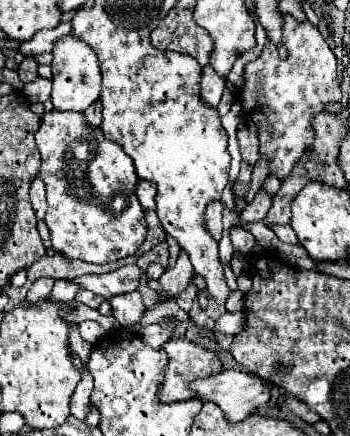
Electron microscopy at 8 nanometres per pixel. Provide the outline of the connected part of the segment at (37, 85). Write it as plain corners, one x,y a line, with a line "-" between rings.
37,78
29,84
25,84
23,88
23,94
27,96
27,100
33,104
33,102
47,102
51,98
51,80
45,80
45,78

